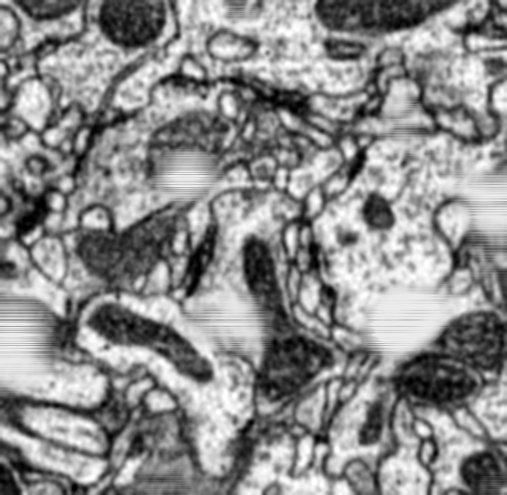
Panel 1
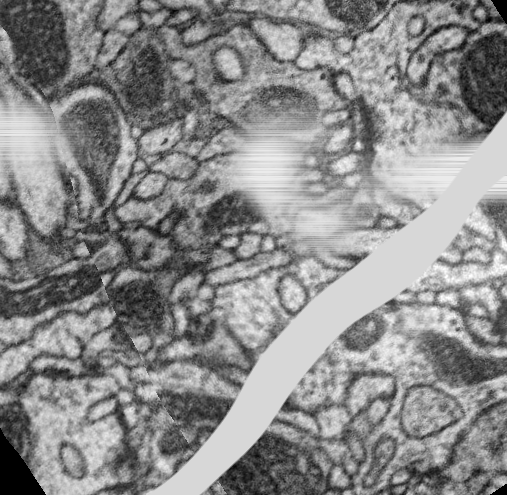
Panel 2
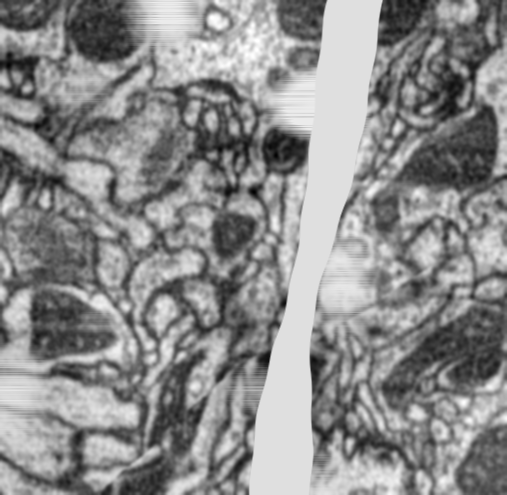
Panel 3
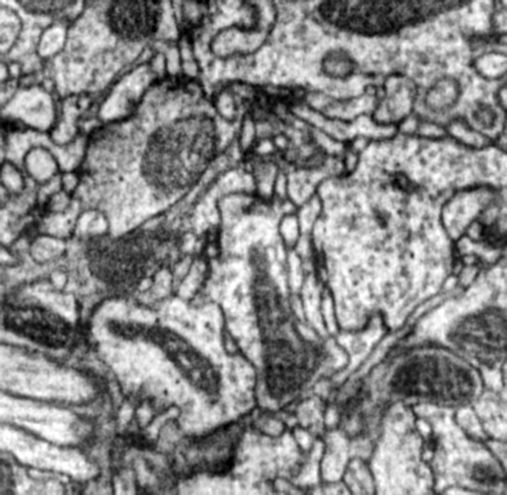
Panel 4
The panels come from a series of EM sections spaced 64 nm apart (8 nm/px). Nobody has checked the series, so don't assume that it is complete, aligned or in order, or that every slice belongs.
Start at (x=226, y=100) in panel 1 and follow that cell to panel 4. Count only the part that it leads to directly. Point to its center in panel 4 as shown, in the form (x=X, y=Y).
(x=226, y=105)

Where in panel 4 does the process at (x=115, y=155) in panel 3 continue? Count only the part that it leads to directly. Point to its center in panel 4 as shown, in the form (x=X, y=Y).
(x=137, y=168)

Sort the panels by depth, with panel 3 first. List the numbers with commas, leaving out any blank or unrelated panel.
3, 2, 1, 4

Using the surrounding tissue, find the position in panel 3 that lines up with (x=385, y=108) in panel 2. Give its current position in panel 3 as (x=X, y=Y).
(x=219, y=67)

